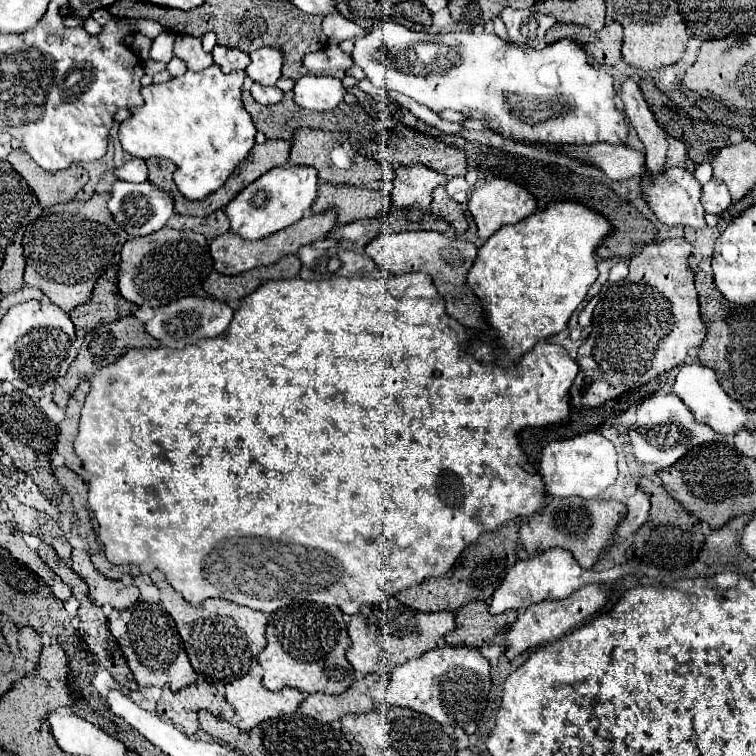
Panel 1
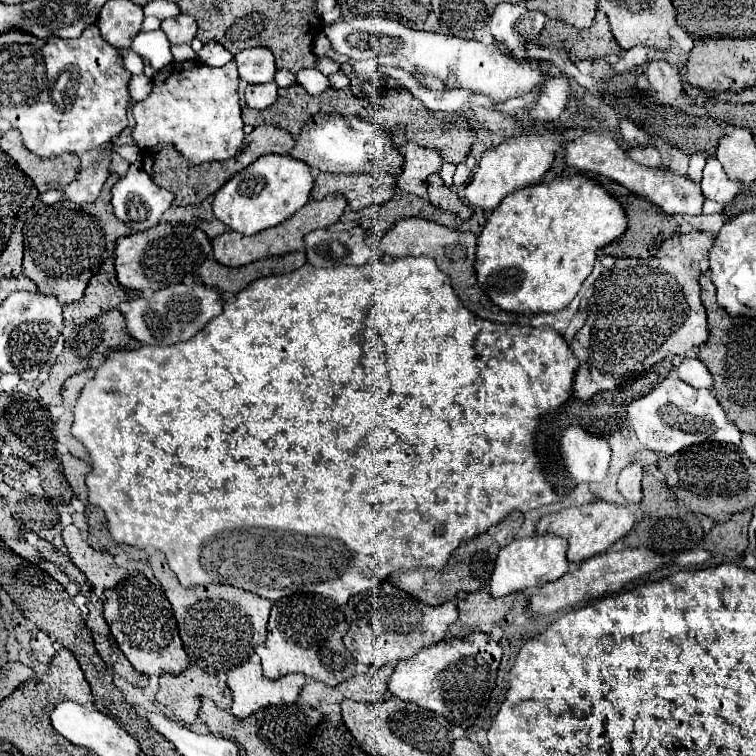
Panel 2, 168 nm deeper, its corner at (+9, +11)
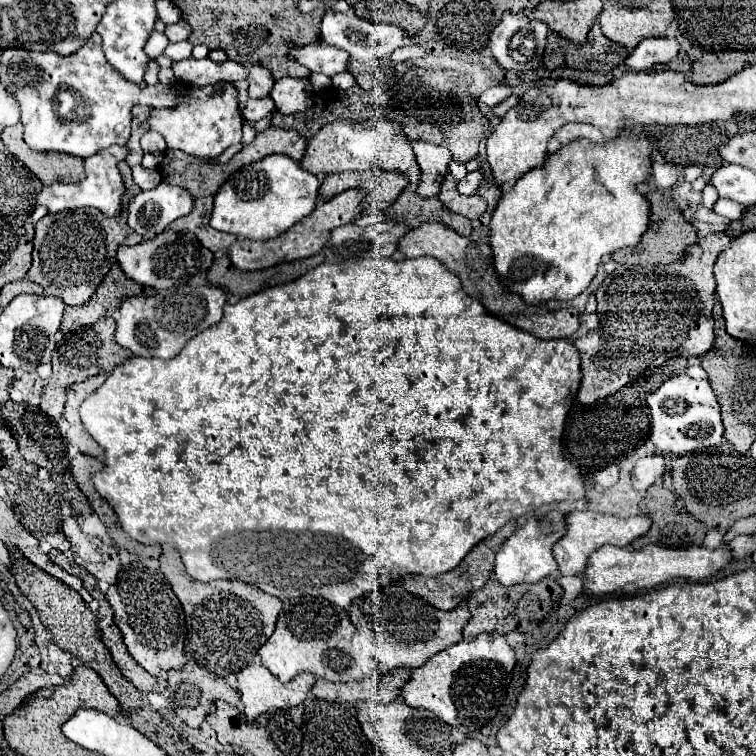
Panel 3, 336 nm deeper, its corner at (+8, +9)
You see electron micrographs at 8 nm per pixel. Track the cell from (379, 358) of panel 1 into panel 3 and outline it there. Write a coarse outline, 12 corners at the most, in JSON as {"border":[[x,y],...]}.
{"border":[[320,264],[80,406],[190,578],[346,608],[584,498],[570,340]]}

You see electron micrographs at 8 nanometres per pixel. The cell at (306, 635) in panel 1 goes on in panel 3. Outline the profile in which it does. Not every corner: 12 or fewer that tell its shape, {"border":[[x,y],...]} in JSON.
{"border":[[324,598],[282,608],[262,664],[376,680],[374,630]]}

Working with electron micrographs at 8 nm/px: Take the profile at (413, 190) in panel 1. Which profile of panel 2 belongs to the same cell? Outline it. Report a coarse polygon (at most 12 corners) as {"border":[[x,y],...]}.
{"border":[[415,142],[401,148],[403,172],[397,188],[427,196],[427,178],[441,170],[443,158]]}

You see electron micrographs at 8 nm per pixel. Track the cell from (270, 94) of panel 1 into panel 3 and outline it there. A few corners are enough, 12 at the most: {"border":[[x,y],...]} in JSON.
{"border":[[248,98],[244,120],[254,122],[274,112],[274,100]]}

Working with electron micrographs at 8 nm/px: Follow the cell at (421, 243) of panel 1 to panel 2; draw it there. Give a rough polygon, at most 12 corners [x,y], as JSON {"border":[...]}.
{"border":[[421,218],[399,220],[383,254],[433,256],[477,316],[515,324],[477,284],[477,236]]}

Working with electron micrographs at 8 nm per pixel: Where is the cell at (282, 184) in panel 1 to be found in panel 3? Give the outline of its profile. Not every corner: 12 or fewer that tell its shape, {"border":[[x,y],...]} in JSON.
{"border":[[266,156],[214,196],[210,226],[276,238],[316,208],[318,178]]}

